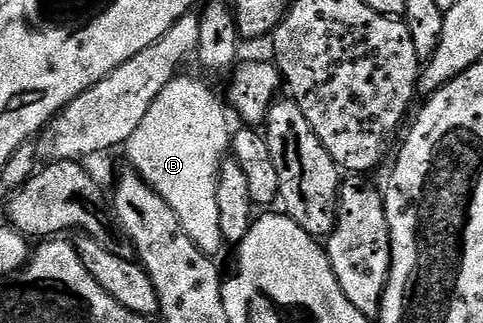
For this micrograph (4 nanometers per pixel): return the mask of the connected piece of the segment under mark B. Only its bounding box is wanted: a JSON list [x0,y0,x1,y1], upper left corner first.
[125,75,233,258]

